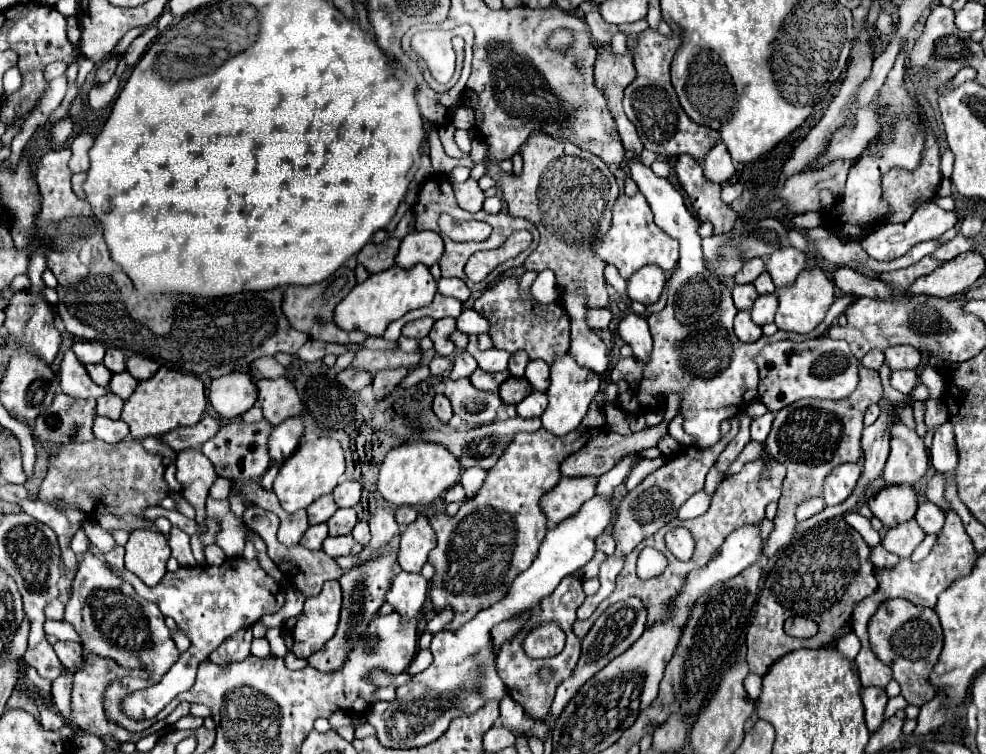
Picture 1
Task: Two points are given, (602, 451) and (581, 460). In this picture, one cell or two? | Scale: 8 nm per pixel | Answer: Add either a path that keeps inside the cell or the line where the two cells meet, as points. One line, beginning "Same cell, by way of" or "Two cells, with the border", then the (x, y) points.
Same cell, by way of (592, 455)

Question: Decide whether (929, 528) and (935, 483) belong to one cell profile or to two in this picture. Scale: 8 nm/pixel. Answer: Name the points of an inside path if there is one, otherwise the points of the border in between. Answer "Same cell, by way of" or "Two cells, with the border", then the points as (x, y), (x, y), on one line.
Two cells, with the border (924, 498), (928, 501), (931, 501), (931, 503), (937, 505), (937, 507), (940, 507), (940, 509), (943, 509), (945, 511), (945, 514)

